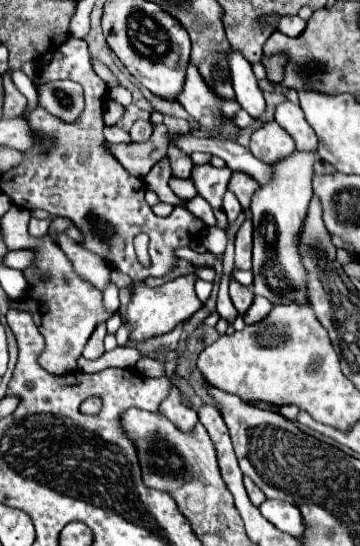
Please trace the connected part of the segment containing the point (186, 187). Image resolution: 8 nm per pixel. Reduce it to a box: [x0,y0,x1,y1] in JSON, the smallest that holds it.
[169,176,197,200]

